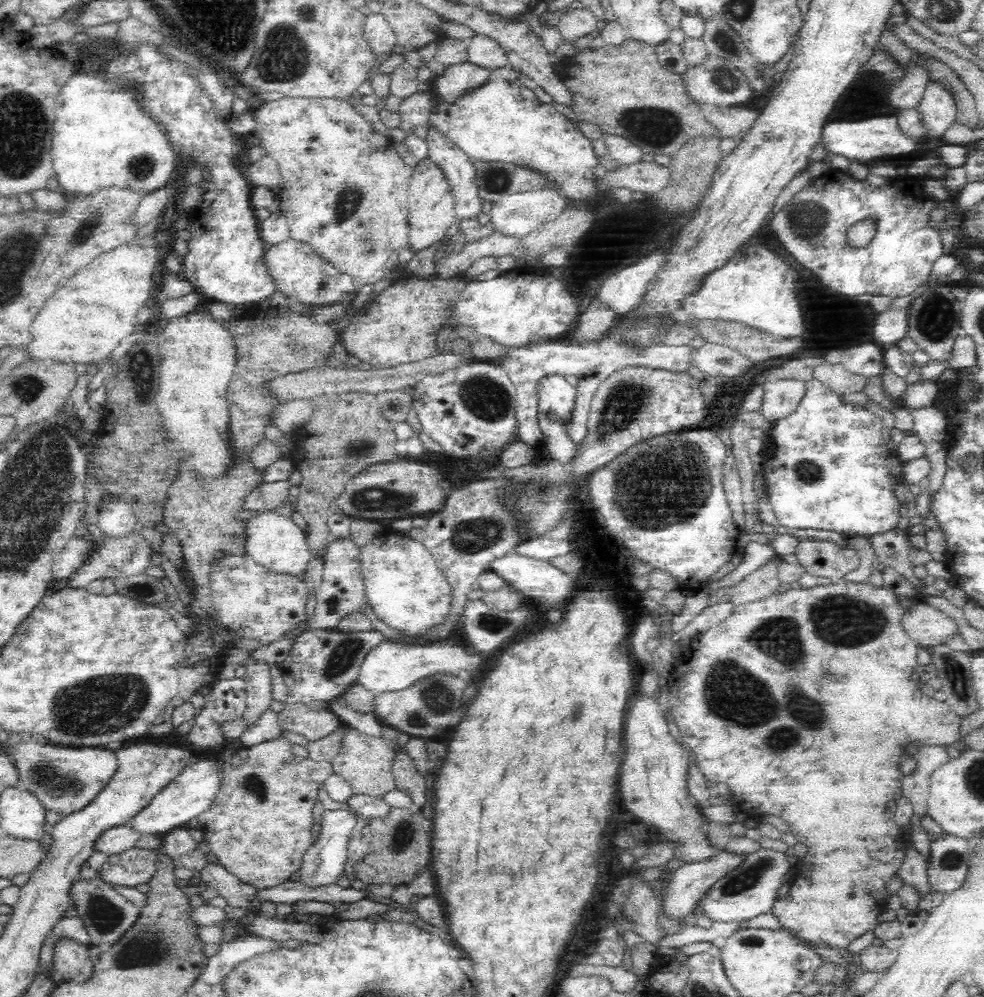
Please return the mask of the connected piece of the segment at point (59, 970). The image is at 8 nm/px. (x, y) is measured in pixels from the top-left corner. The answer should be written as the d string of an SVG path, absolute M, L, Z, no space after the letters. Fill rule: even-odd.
M61 938L54 944L53 972L60 981L88 980L93 964L89 959L90 946L70 938Z

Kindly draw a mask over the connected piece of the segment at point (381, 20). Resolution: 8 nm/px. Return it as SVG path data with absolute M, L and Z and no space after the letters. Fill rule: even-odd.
M371 13L365 17L364 37L368 39L375 58L382 54L390 54L391 49L397 44L397 38L386 20L386 17L380 13Z

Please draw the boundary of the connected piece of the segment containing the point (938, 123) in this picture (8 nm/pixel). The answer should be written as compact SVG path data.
M930 81L917 104L926 138L941 138L957 121L957 108L952 95L939 83Z

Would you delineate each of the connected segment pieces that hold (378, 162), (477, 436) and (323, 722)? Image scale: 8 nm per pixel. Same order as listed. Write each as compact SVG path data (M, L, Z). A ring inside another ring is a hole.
M284 96L278 100L268 101L260 105L253 111L254 122L254 135L260 138L260 145L268 155L278 164L278 171L280 171L280 182L277 183L273 189L275 194L276 203L278 203L279 212L286 218L289 228L289 236L294 240L309 244L313 251L320 255L324 260L330 264L336 265L342 273L346 273L353 277L353 281L358 288L366 286L366 284L376 284L384 280L395 266L398 265L398 254L400 250L406 246L409 239L408 228L408 188L410 180L413 176L414 166L412 162L402 160L400 154L394 148L394 141L389 136L384 136L382 132L376 132L370 122L364 119L362 114L356 111L350 102L340 98L294 98L292 96ZM390 146L390 156L386 158L372 158L372 154L376 152L384 152Z
M470 361L446 368L441 373L430 373L413 386L413 393L413 406L422 425L421 431L437 442L446 455L470 458L494 452L497 456L497 452L508 445L510 438L516 434L517 392L508 373L495 362Z
M284 702L282 712L278 712L277 723L280 730L302 734L315 741L334 732L342 721L329 708L314 709L306 703Z

